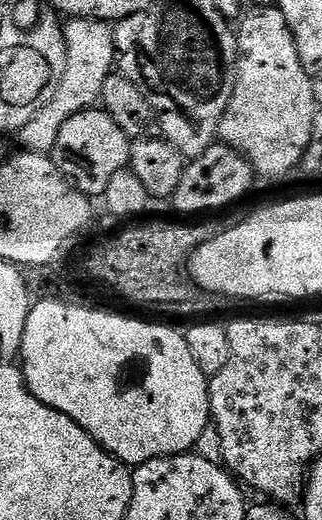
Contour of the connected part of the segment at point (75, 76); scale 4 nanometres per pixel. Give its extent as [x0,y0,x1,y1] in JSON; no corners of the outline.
[19,17,116,153]

